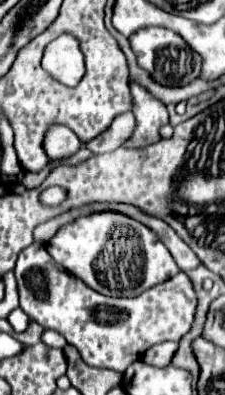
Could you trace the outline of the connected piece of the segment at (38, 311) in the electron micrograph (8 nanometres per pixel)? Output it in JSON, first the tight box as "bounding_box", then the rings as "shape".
{"bounding_box":[16,243,198,373],"shape":[[[42,243],[24,249],[16,261],[20,307],[44,329],[54,329],[74,345],[90,367],[124,373],[130,363],[142,359],[146,349],[164,341],[180,341],[192,327],[198,297],[186,273],[144,291],[134,299],[110,299],[66,273],[46,253]]]}

